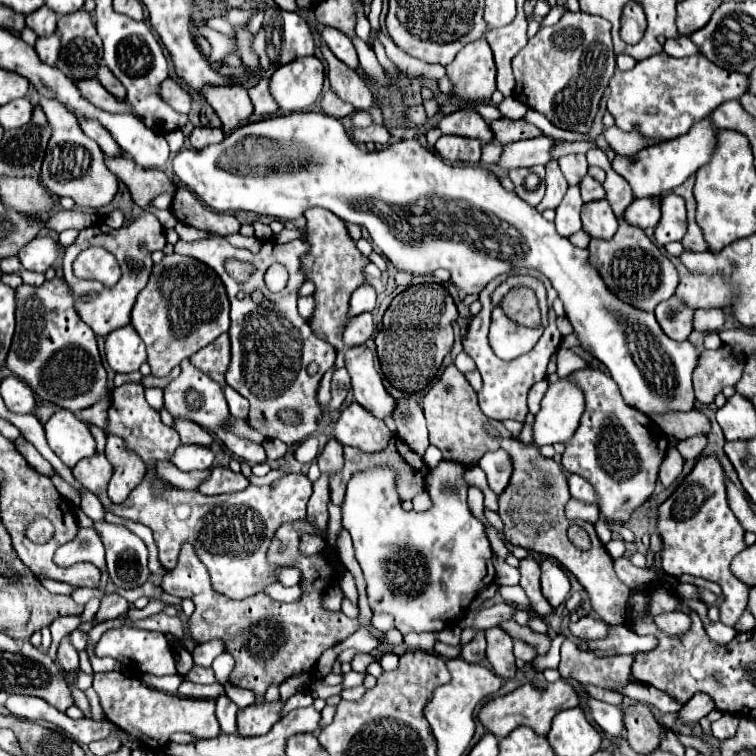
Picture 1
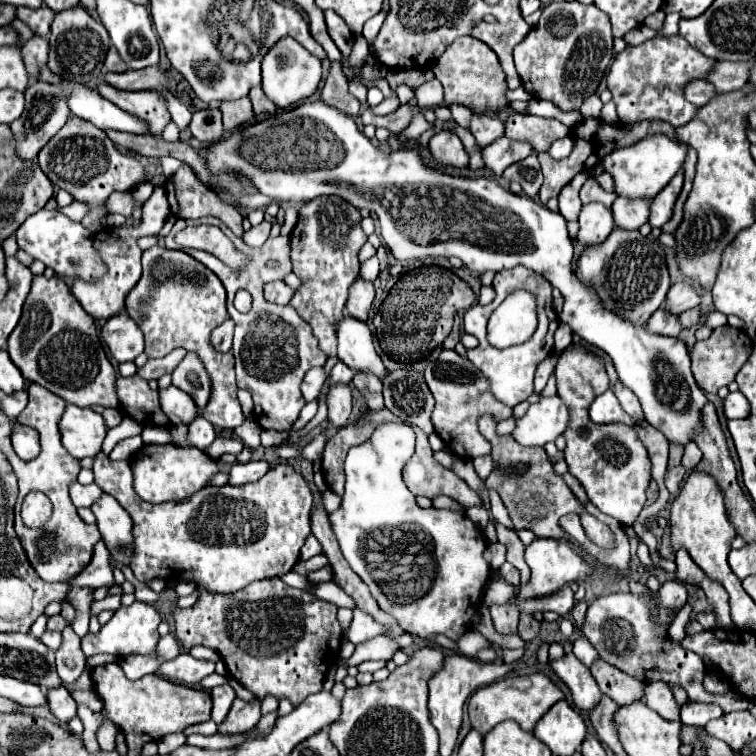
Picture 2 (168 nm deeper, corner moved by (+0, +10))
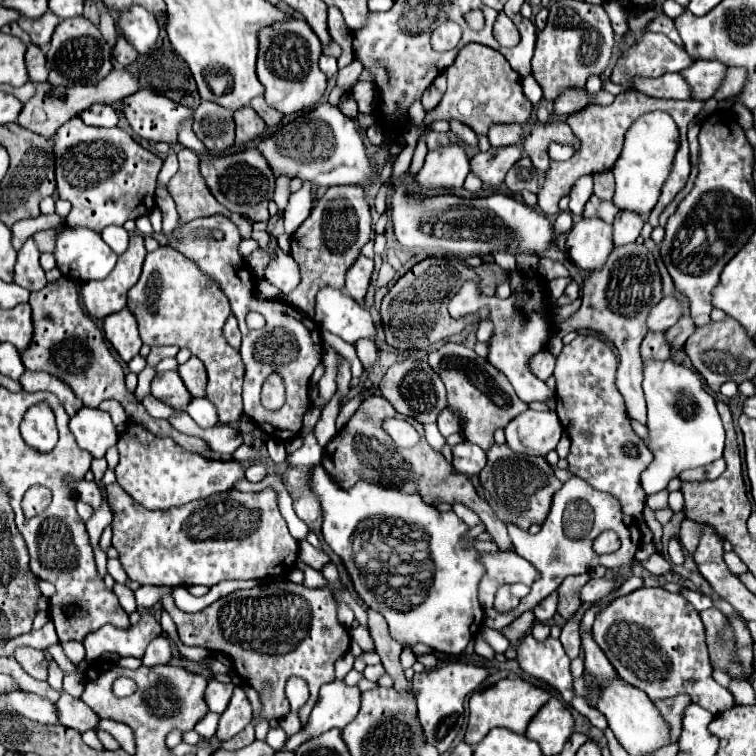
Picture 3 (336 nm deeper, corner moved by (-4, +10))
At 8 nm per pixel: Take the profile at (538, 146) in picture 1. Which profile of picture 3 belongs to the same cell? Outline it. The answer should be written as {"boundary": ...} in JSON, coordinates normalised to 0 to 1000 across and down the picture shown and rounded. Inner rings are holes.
{"boundary":[[[668,193],[668,196],[647,196],[644,201],[634,201],[623,209],[623,228],[634,233],[647,246],[660,246],[671,230],[671,225],[689,209],[689,193]]]}

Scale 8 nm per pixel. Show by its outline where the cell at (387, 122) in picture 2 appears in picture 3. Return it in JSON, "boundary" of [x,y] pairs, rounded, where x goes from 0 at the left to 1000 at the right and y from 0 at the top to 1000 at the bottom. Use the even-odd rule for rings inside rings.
{"boundary":[[[618,58],[607,66],[602,82],[589,93],[591,122],[573,148],[565,148],[562,164],[575,159],[607,159],[618,164],[628,177],[642,180],[649,164],[676,164],[697,161],[705,151],[705,138],[697,132],[689,116],[687,98],[671,85],[663,69],[644,63],[639,58]]]}

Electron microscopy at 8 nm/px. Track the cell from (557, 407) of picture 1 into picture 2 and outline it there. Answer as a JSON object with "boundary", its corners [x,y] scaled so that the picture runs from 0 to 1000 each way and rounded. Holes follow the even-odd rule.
{"boundary":[[[734,524],[716,526],[710,534],[702,534],[697,548],[684,556],[679,579],[689,590],[721,590],[747,571],[753,561],[753,540],[745,529]]]}

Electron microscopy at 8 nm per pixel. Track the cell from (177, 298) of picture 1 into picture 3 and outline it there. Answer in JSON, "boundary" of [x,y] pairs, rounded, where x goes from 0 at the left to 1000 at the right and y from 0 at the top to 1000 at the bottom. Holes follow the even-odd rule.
{"boundary":[[[213,325],[205,333],[197,333],[189,349],[189,360],[184,373],[171,384],[171,397],[168,397],[168,407],[179,415],[181,426],[184,426],[184,442],[187,450],[197,458],[224,458],[231,455],[237,460],[250,460],[274,487],[274,526],[287,537],[287,548],[290,548],[290,558],[292,561],[311,561],[316,556],[316,550],[321,548],[321,534],[319,534],[319,513],[321,513],[321,495],[324,495],[324,484],[319,476],[319,468],[313,463],[308,463],[300,450],[295,447],[292,437],[298,423],[306,415],[303,407],[303,397],[300,392],[292,386],[292,381],[282,378],[274,365],[239,333],[229,331],[226,325]]]}

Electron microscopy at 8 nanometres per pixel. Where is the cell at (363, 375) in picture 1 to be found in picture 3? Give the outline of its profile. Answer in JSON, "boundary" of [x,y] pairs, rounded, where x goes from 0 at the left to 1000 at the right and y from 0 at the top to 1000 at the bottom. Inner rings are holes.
{"boundary":[[[427,381],[417,394],[417,426],[422,434],[470,455],[475,447],[496,450],[496,431],[488,413],[464,392],[443,381]]]}

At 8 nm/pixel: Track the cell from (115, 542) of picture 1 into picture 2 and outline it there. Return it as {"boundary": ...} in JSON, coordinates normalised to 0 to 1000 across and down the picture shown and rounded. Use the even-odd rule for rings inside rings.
{"boundary":[[[136,653],[120,669],[120,675],[128,685],[128,698],[134,704],[134,714],[139,717],[147,738],[163,749],[171,749],[173,735],[179,733],[173,683],[144,653]]]}

